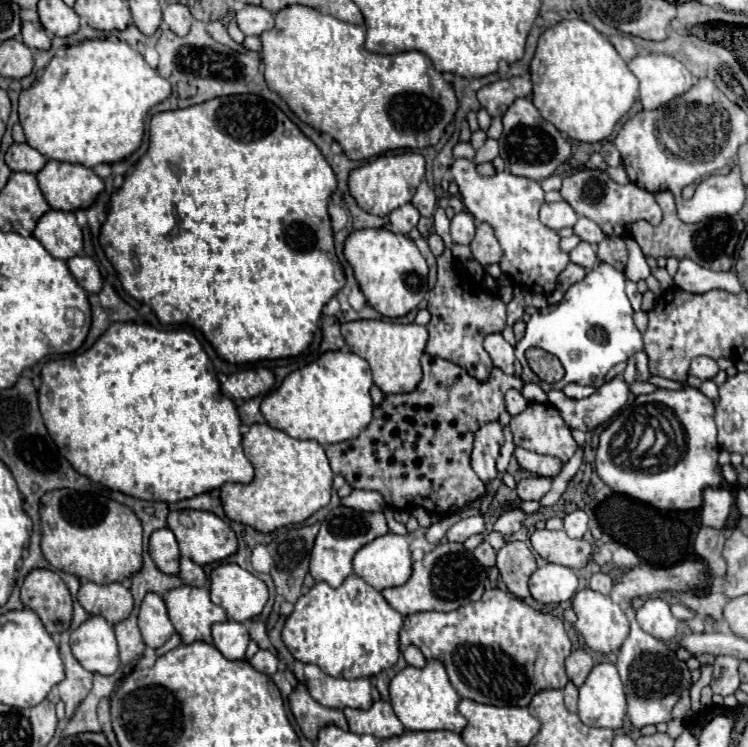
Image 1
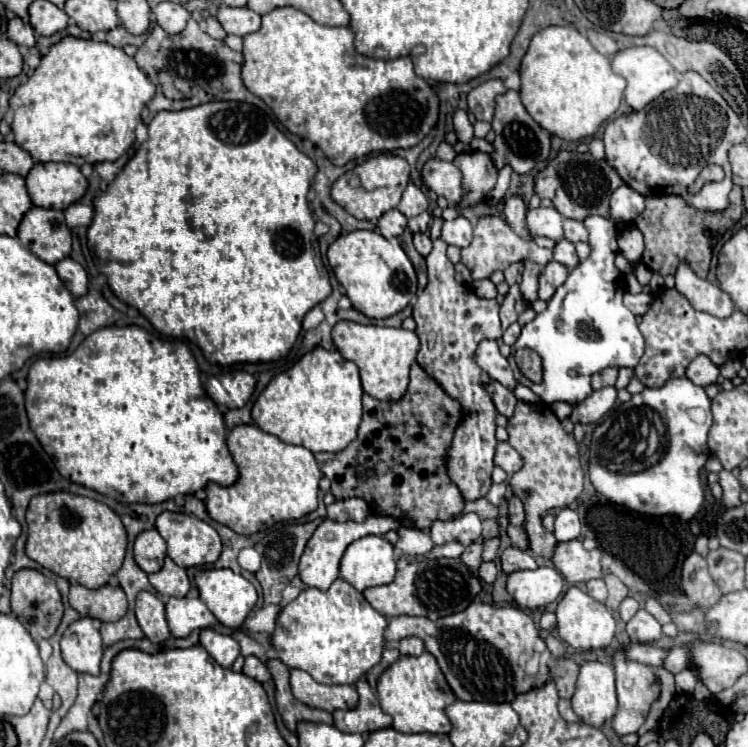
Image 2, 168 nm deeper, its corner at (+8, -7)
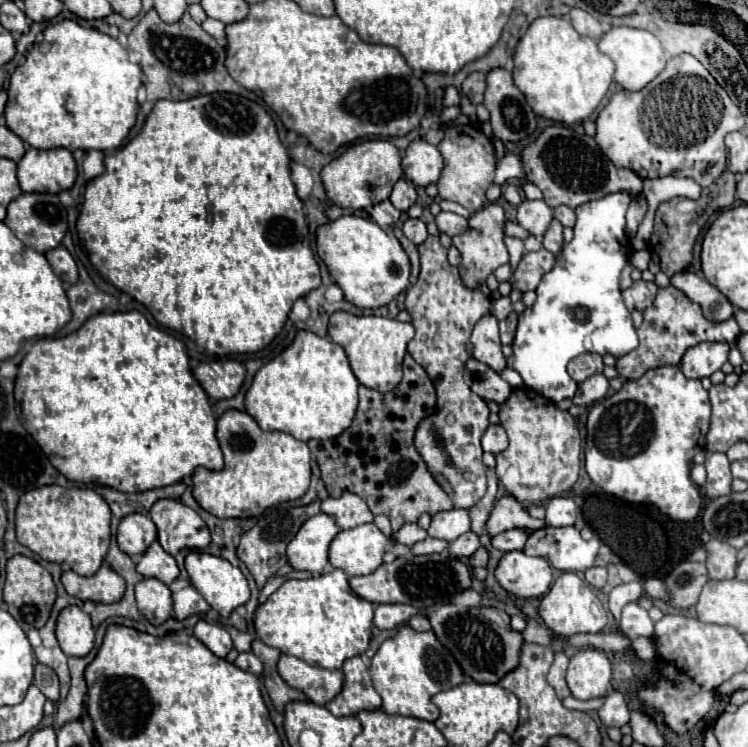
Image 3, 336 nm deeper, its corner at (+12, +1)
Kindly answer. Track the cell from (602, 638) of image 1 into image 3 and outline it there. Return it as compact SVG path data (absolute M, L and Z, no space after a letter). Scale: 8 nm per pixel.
M562 572L562 576L556 578L548 594L540 598L538 614L546 622L546 626L560 636L572 636L578 632L602 632L608 622L608 612L602 606L600 598L576 572Z

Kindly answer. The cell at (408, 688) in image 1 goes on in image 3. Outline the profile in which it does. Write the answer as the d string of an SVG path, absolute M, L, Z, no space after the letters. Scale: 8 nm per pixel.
M404 624L396 632L396 636L382 642L372 658L370 674L376 692L382 696L384 712L414 716L428 722L434 722L440 714L438 708L432 704L432 696L450 690L466 680L460 664L452 658L450 650L438 642L432 630L416 632L408 624Z

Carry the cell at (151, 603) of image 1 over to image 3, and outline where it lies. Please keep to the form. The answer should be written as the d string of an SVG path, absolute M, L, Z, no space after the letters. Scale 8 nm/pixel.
M144 578L136 584L138 610L154 624L160 626L172 616L172 592L158 578Z

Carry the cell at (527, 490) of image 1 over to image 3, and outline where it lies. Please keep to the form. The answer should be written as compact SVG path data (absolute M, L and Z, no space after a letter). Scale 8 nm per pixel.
M502 496L494 504L494 508L486 520L486 530L490 536L496 536L496 534L500 534L504 530L512 530L512 528L526 528L528 532L532 532L532 530L538 530L540 526L544 526L544 520L530 518L526 514L524 506L512 496Z

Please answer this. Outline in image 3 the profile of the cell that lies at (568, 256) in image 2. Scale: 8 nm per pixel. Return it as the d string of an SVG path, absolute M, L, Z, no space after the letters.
M556 218L550 222L546 234L544 234L544 248L550 250L552 254L558 254L564 246L564 238L562 238L562 224L556 222Z

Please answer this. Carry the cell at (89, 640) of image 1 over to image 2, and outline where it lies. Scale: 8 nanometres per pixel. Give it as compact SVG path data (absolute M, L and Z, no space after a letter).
M80 618L68 626L60 640L64 662L78 674L100 674L104 644L92 618Z

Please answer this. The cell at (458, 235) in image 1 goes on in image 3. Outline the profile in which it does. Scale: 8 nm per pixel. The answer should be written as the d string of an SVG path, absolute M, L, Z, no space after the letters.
M440 212L436 216L436 226L440 232L448 236L456 236L456 234L464 234L464 230L468 228L468 220L454 212Z

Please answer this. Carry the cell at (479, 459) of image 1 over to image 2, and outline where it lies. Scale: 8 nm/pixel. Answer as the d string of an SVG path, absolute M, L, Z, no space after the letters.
M434 240L434 248L426 258L428 264L428 286L424 294L418 296L414 304L416 334L420 338L418 364L452 396L456 398L466 416L456 428L452 448L448 452L448 476L460 488L464 500L476 500L488 492L492 486L492 468L494 468L494 450L496 450L496 408L492 398L488 398L490 376L484 374L474 362L474 350L480 340L502 338L498 302L484 300L474 294L466 294L464 286L454 280L454 266L446 258L448 244L444 240Z

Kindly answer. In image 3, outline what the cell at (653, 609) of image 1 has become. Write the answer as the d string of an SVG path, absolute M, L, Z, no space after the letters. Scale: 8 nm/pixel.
M636 602L626 604L622 608L622 620L620 620L620 630L628 638L638 638L638 636L652 636L654 632L654 622L650 620L648 612L640 608Z

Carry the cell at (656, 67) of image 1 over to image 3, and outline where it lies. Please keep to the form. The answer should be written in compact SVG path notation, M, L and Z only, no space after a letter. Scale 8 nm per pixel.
M612 26L602 38L596 40L600 46L600 52L610 56L612 62L616 64L616 74L614 80L624 88L624 90L642 90L648 82L652 82L662 68L666 66L666 56L662 52L660 40L642 28L630 28L630 26Z

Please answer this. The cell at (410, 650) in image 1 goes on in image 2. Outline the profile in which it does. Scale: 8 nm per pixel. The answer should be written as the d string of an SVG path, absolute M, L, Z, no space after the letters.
M404 638L400 640L400 654L402 656L420 656L424 652L424 642L420 638Z

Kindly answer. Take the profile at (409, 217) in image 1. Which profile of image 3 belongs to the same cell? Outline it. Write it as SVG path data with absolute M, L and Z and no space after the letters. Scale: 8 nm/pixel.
M384 200L384 202L376 204L376 206L372 208L370 216L372 216L372 220L374 220L380 228L384 228L384 230L390 230L390 228L400 220L400 212L392 206L390 200Z

